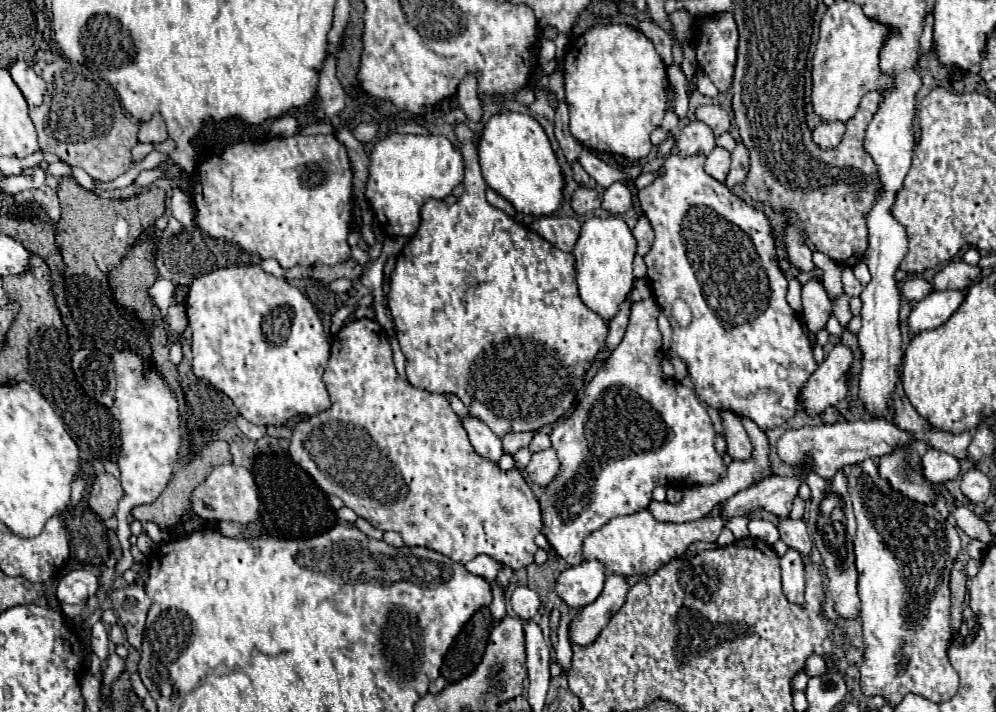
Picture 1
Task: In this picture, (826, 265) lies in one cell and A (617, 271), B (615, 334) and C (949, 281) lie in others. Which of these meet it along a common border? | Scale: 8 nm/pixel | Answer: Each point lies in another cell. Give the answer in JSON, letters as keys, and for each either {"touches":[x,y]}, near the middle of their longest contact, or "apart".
{"A":"apart","B":"apart","C":"apart"}

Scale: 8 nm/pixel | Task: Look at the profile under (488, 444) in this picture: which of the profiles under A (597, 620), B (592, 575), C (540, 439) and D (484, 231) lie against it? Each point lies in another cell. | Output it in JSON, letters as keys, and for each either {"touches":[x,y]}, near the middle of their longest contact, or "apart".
{"A":"apart","B":"apart","C":"apart","D":{"touches":[487,426]}}

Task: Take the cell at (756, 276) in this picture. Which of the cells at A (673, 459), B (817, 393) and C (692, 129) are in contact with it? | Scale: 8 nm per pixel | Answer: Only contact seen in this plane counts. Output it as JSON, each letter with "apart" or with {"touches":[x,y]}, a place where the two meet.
{"A":{"touches":[698,398]},"B":{"touches":[804,385]},"C":{"touches":[691,155]}}

